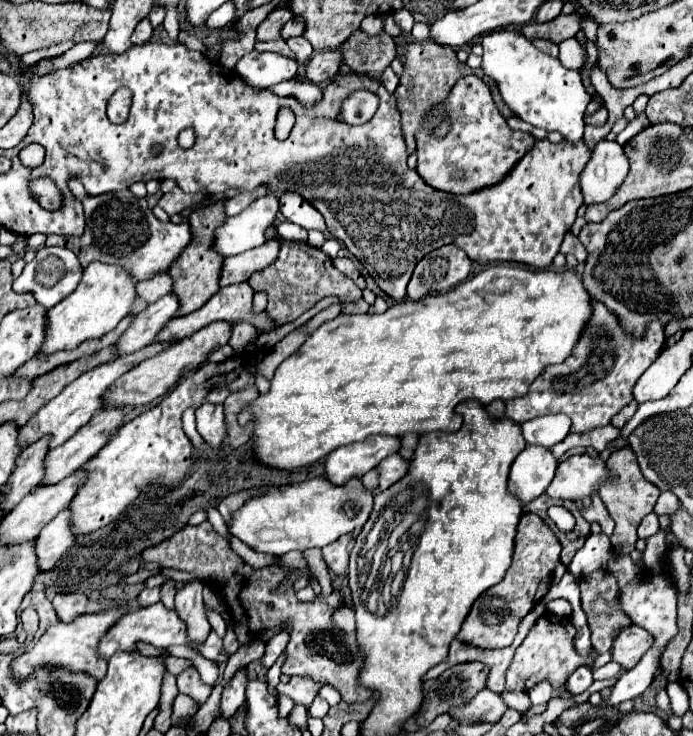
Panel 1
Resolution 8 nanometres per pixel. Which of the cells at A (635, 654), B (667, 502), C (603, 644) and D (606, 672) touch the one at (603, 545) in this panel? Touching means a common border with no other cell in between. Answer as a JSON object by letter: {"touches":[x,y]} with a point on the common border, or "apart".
{"A":"apart","B":"apart","C":{"touches":[592,572]},"D":"apart"}

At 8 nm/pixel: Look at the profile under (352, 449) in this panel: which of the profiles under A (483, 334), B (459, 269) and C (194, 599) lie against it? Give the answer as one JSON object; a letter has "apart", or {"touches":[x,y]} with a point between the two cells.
{"A":{"touches":[362,440]},"B":"apart","C":"apart"}

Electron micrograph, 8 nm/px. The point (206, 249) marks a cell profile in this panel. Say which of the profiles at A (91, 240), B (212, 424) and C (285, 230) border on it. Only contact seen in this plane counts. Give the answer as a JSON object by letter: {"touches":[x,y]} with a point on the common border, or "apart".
{"A":{"touches":[183,248]},"B":"apart","C":"apart"}

